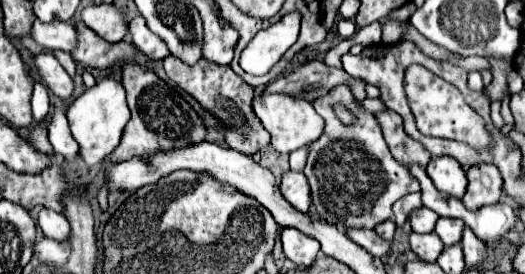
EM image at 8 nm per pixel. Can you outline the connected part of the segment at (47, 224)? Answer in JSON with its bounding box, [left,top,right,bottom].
[38,209,70,241]

